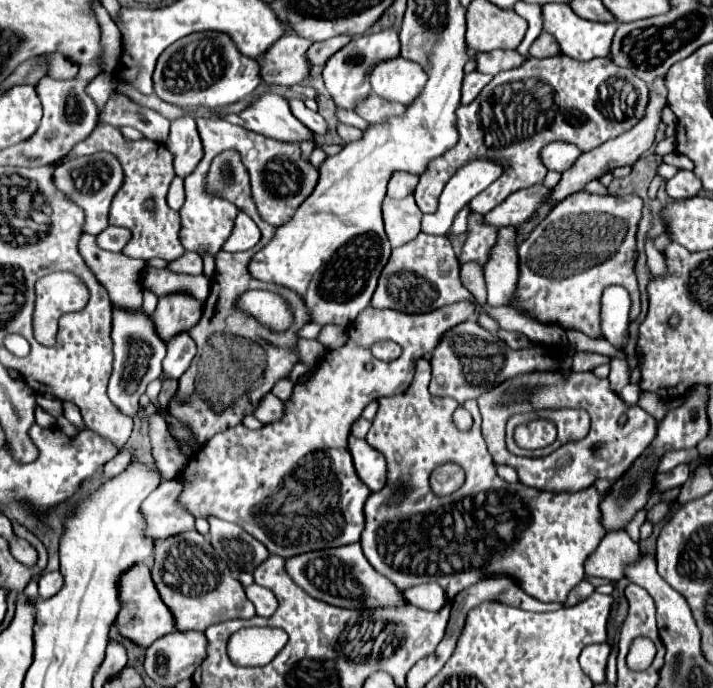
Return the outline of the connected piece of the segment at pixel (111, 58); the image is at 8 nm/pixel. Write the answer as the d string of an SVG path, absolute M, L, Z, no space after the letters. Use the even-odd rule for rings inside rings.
M100 2L93 3L93 10L97 13L99 25L101 25L101 43L105 47L105 55L103 55L103 71L105 73L113 73L119 57L121 57L121 31L119 27L113 23L113 19L109 17L109 13L105 11L105 7Z

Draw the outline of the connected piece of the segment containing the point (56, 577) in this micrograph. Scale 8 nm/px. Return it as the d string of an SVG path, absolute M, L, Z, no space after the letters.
M51 571L51 573L43 573L39 577L39 597L49 599L53 597L63 585L63 577L59 571Z

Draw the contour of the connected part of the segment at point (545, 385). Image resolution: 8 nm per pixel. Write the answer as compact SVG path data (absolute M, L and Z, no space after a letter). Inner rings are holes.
M545 371L545 373L523 373L521 377L511 377L504 383L489 389L477 399L479 411L483 417L483 437L487 441L489 453L497 465L511 465L519 481L529 487L549 489L549 491L579 491L591 487L595 479L603 477L607 481L619 479L627 467L635 461L641 451L649 447L657 433L657 421L639 405L627 405L609 385L609 379L599 379L593 373L563 373L563 371ZM527 387L531 389L528 399L516 397L513 401L505 399L503 389ZM539 409L587 409L591 417L589 433L579 441L569 441L547 457L517 457L507 451L505 429L509 418L517 413L526 413Z

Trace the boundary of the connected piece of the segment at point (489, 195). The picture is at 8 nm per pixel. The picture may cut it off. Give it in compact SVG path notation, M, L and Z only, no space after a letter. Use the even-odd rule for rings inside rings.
M555 55L555 57L545 57L545 59L535 59L529 57L525 65L501 71L497 73L481 91L481 95L469 103L461 105L457 109L457 129L459 129L459 143L449 149L445 155L437 157L435 161L429 163L427 171L419 177L419 183L415 187L415 203L423 213L435 213L437 211L437 201L439 195L449 181L449 177L467 161L473 159L489 159L499 165L503 165L505 173L489 185L487 191L481 191L471 203L469 209L471 213L485 215L499 203L503 203L511 193L531 187L535 183L544 180L548 170L541 163L541 149L553 141L565 141L577 145L581 151L591 151L599 145L603 145L609 139L619 137L621 133L633 129L645 115L649 103L649 87L645 81L641 81L637 75L629 73L629 69L613 65L609 57L603 59L593 59L593 61L577 61L567 55Z

